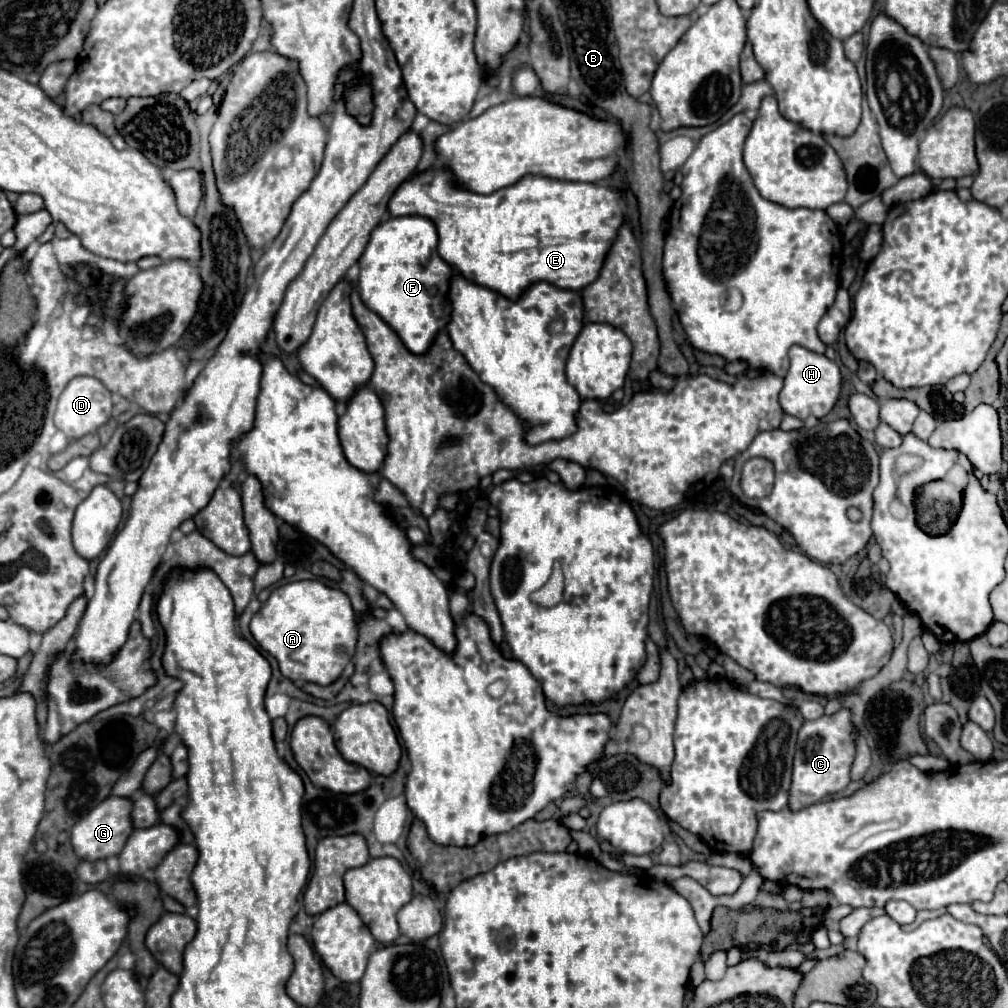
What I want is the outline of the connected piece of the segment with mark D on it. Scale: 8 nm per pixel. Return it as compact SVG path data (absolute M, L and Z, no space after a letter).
M77 376L67 384L63 394L59 396L57 412L55 412L55 426L61 432L65 432L69 440L79 440L85 434L97 432L97 428L109 420L111 408L113 408L111 392L99 380L89 378L89 376Z

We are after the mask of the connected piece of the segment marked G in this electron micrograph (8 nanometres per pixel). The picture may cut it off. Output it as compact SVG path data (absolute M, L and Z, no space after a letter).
M109 796L107 800L103 800L99 806L95 806L95 810L87 812L71 830L71 846L75 850L75 854L79 858L85 858L89 862L97 862L97 860L105 860L109 856L117 856L129 834L133 832L133 824L131 824L131 806L133 802L129 798L117 798L117 796Z

